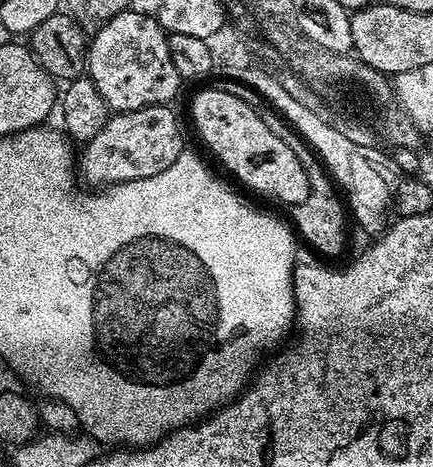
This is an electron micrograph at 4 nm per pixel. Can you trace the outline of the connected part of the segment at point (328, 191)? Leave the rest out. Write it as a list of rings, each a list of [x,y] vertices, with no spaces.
[[[227,77],[223,80],[225,81],[221,83],[221,90],[225,93],[233,93],[233,97],[241,97],[241,101],[245,101],[245,105],[249,105],[257,113],[257,117],[261,117],[261,121],[265,121],[265,126],[273,133],[277,133],[277,137],[281,137],[281,141],[285,141],[285,145],[289,145],[289,149],[293,149],[293,153],[297,153],[297,161],[301,161],[301,165],[309,177],[309,185],[311,186],[309,197],[305,197],[305,201],[296,203],[290,208],[292,219],[290,219],[290,222],[293,224],[298,238],[302,242],[304,239],[313,250],[320,251],[323,255],[341,254],[343,246],[347,243],[347,219],[349,223],[349,215],[345,210],[345,203],[340,192],[337,190],[330,174],[320,163],[318,155],[292,129],[290,123],[270,103],[264,100],[263,96],[255,90],[250,82],[238,83],[241,81],[235,77]]]

